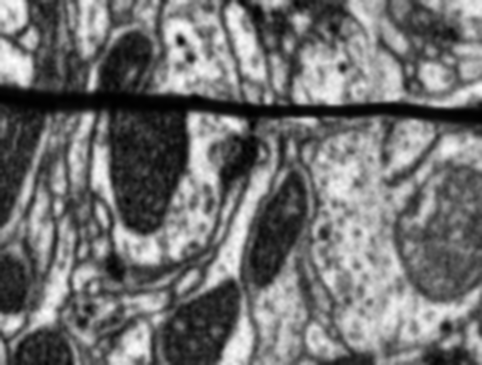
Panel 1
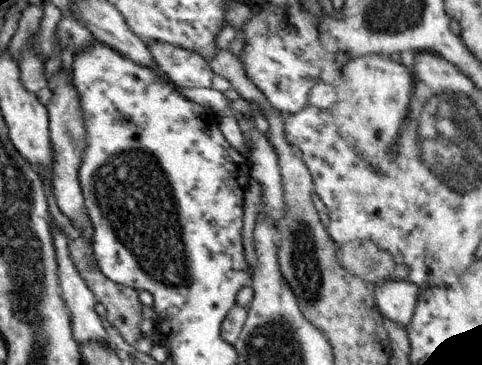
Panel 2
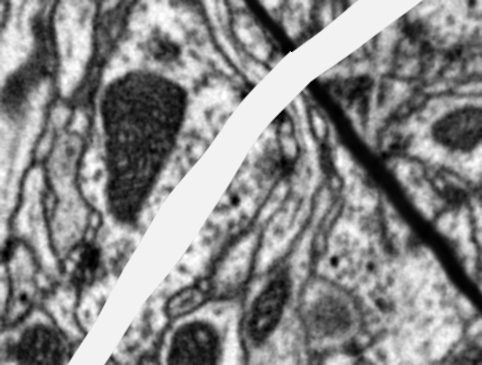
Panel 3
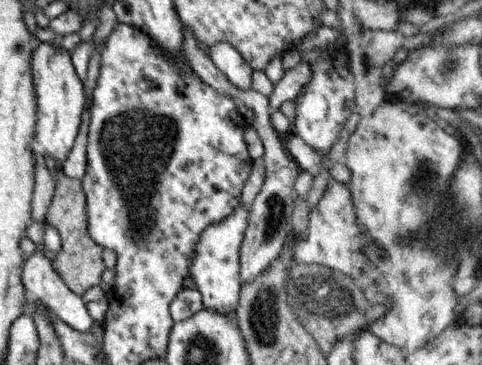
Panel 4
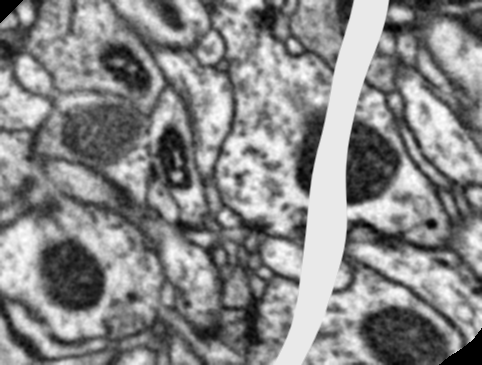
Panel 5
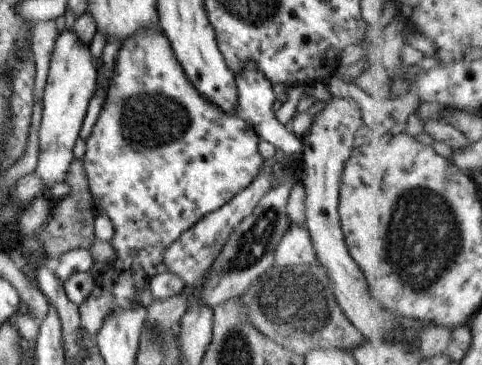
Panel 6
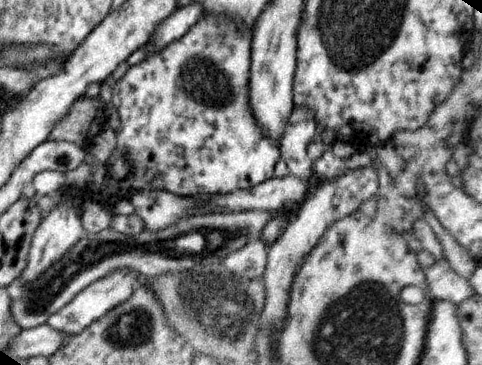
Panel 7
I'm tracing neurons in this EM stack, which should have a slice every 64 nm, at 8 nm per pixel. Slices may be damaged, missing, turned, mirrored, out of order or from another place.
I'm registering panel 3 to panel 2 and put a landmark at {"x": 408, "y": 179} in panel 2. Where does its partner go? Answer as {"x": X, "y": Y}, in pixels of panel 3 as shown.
{"x": 413, "y": 255}

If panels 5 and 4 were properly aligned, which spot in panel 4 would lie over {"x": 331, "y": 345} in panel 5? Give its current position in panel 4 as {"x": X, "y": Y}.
{"x": 267, "y": 8}

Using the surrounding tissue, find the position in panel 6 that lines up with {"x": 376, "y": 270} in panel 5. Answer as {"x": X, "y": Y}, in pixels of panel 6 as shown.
{"x": 217, "y": 42}

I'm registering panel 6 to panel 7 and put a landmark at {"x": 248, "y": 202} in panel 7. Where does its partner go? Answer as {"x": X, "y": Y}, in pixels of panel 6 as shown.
{"x": 258, "y": 195}

